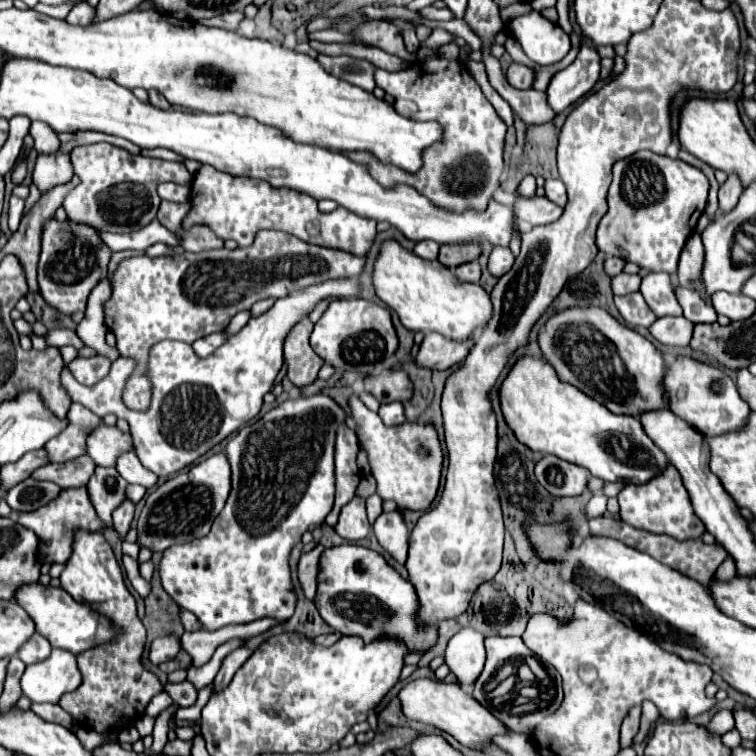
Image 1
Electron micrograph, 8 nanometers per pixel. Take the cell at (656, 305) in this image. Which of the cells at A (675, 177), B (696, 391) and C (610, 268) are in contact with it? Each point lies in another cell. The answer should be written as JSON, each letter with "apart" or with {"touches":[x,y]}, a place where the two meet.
{"A":{"touches":[663,272]},"B":"apart","C":"apart"}

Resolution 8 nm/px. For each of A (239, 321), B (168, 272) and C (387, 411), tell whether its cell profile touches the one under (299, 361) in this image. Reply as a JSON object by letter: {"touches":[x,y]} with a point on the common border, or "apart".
{"A":"apart","B":"apart","C":"apart"}

